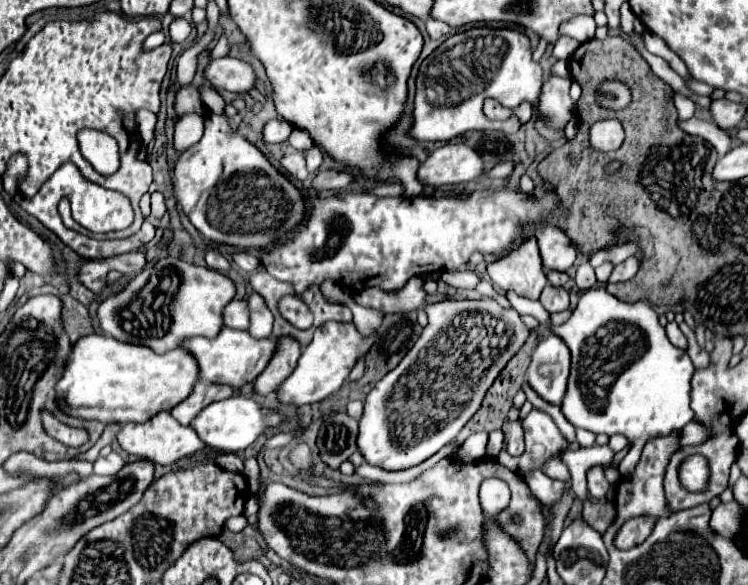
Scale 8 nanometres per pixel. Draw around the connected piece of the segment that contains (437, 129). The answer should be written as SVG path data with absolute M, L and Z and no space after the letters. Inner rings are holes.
M469 29L457 33L443 41L423 63L417 75L417 91L413 101L413 125L409 129L409 137L417 141L445 141L455 139L467 131L503 131L503 133L517 133L521 121L513 115L505 121L489 121L483 117L483 101L485 97L501 101L505 107L515 109L521 101L531 101L537 107L537 99L543 85L543 71L539 63L531 59L529 37L521 31L513 29Z

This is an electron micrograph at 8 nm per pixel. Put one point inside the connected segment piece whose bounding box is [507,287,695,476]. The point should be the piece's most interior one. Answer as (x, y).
(626, 378)

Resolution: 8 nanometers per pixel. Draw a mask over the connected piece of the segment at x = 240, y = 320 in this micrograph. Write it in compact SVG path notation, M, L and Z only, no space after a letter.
M233 299L231 305L223 311L223 321L231 329L247 329L251 319L249 319L249 305L245 299Z

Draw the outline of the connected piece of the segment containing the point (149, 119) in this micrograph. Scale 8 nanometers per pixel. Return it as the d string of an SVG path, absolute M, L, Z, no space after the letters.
M141 109L141 113L137 115L137 125L139 125L139 131L141 131L141 137L143 137L143 144L145 143L145 145L149 145L153 141L155 121L157 121L157 115L151 113L151 111Z

